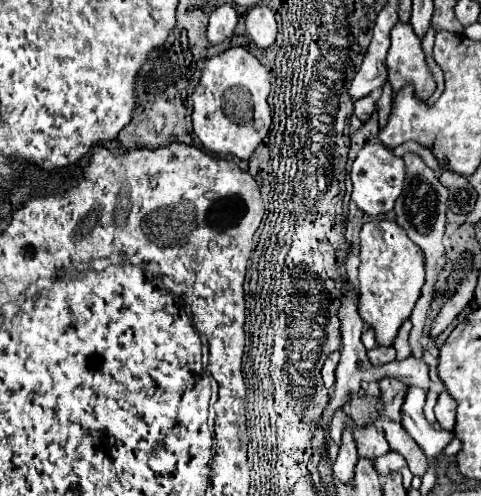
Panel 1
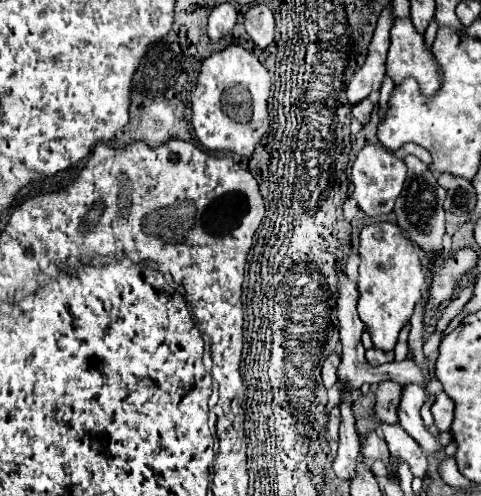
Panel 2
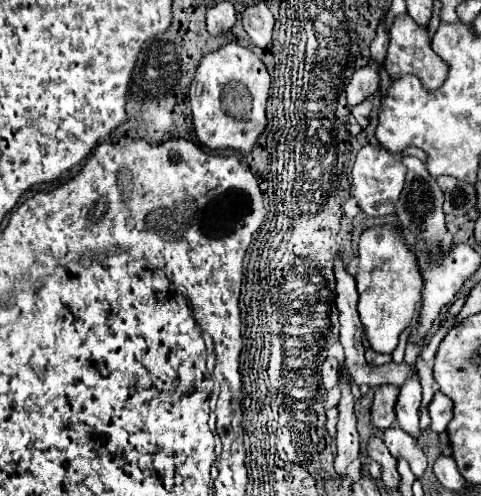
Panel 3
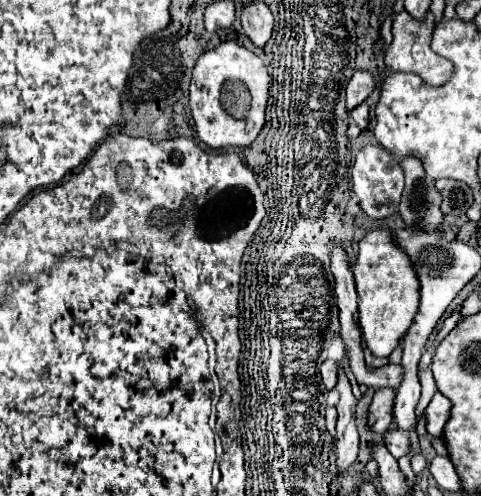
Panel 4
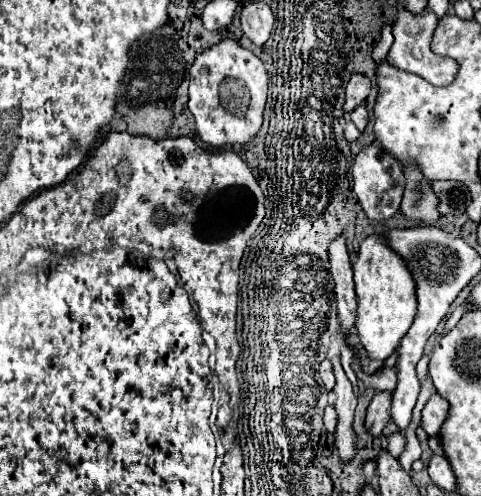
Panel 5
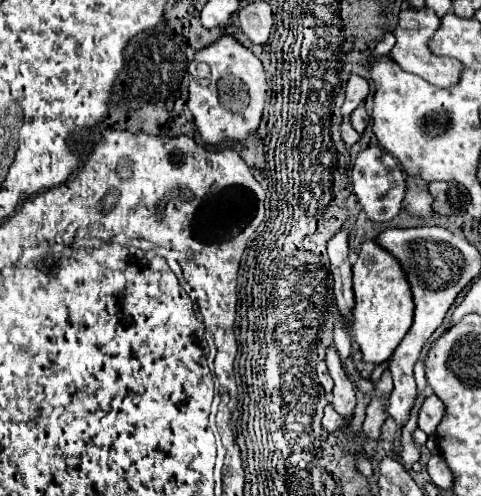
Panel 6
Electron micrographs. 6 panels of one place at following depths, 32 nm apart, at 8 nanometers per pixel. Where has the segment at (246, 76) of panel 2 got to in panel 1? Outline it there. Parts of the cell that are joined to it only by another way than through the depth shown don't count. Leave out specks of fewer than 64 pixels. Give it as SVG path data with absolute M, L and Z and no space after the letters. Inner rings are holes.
M230 48L206 60L202 78L192 94L192 130L202 146L220 156L230 154L240 160L250 160L270 130L270 86L268 70L244 48Z

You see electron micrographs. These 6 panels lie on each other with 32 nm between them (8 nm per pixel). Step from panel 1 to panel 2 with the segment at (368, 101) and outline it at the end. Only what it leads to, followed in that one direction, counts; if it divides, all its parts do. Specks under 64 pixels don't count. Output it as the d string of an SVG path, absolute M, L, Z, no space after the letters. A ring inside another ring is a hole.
M364 98L364 100L360 100L358 104L354 104L354 108L352 108L352 114L354 114L354 116L360 120L360 124L366 124L366 122L370 120L372 108L374 108L372 100L370 100L370 98Z

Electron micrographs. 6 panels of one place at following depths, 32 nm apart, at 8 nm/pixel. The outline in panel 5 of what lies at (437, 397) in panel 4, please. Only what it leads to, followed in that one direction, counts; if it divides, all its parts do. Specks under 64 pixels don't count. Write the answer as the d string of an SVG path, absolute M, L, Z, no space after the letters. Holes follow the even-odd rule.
M432 394L426 408L422 410L422 428L428 436L438 436L440 428L448 416L448 400L444 400L440 394Z

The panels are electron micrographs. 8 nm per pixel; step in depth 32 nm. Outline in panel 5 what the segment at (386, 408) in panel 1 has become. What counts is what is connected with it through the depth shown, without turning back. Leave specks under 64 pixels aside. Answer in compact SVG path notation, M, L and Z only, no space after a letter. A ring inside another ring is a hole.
M376 392L366 414L366 430L374 436L380 436L384 426L390 422L390 402L392 392Z

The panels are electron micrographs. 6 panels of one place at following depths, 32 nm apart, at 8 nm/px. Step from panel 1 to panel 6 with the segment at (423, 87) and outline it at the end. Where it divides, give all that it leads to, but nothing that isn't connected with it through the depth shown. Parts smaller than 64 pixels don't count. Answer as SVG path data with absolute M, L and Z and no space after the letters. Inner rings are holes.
M422 8L420 12L412 12L412 10L402 10L400 12L400 20L398 26L394 28L394 36L396 36L396 44L390 50L390 58L406 72L418 74L424 80L428 80L434 86L440 88L448 88L452 86L458 78L460 78L460 62L458 60L448 60L448 58L438 58L430 52L428 48L428 40L432 38L432 34L436 32L436 28L440 26L440 18L436 16L436 12L432 8Z

